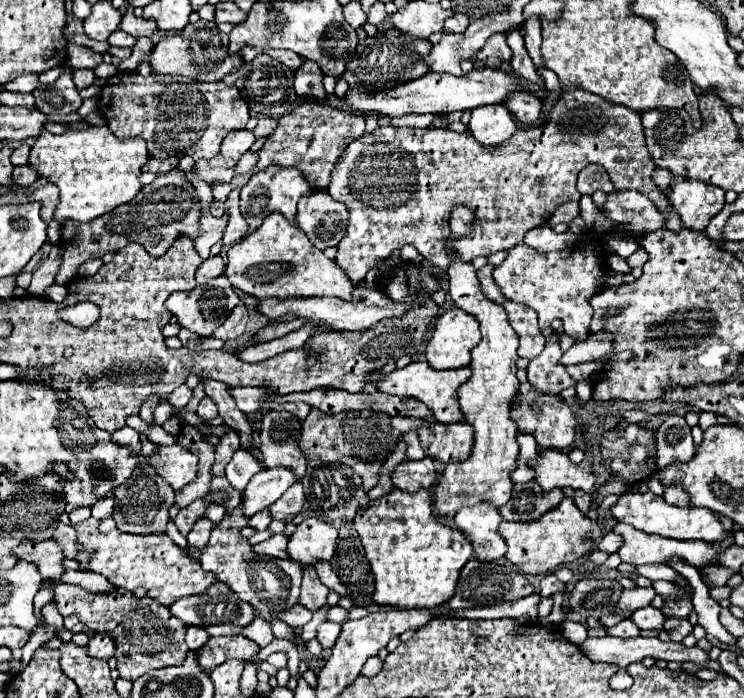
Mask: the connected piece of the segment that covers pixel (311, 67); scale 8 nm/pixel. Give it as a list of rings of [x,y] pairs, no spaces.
[[[304,62],[302,68],[294,74],[294,90],[300,98],[312,98],[312,100],[324,100],[326,98],[326,90],[322,86],[322,78],[324,74],[320,72],[320,68],[312,62]]]

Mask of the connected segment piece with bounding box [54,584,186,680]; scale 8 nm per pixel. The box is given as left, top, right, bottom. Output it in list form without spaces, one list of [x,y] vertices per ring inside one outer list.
[[[60,584],[54,590],[54,602],[62,616],[76,614],[82,624],[86,624],[96,634],[112,636],[116,644],[118,674],[126,680],[136,680],[138,676],[166,666],[182,664],[182,648],[186,648],[186,624],[170,614],[162,604],[142,604],[140,598],[132,596],[124,588],[116,594],[90,594],[72,584]]]

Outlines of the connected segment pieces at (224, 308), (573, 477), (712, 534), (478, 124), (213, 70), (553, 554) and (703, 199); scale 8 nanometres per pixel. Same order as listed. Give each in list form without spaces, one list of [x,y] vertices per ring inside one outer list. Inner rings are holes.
[[[218,276],[208,280],[202,286],[196,286],[190,292],[174,292],[168,300],[166,300],[166,308],[178,318],[178,324],[182,328],[188,328],[200,336],[210,336],[220,324],[224,324],[224,320],[230,316],[230,312],[234,310],[234,306],[240,302],[240,296],[236,294],[236,290],[230,286],[226,276]]]
[[[544,450],[534,460],[530,460],[528,466],[534,468],[534,480],[544,492],[570,486],[574,490],[582,488],[588,494],[596,494],[588,456],[580,464],[574,464],[562,450]]]
[[[626,492],[618,498],[618,502],[610,508],[610,514],[616,522],[624,522],[634,526],[640,532],[646,534],[658,534],[664,538],[674,540],[704,540],[704,542],[716,542],[724,540],[728,534],[724,526],[718,520],[718,514],[708,508],[680,508],[670,506],[662,500],[662,496],[656,496],[652,492]]]
[[[504,104],[480,106],[480,108],[472,110],[468,128],[470,128],[472,136],[484,146],[496,146],[518,130],[512,114],[508,112],[508,108]]]
[[[198,20],[196,24],[188,24],[182,32],[164,36],[154,46],[148,64],[152,66],[154,74],[184,76],[192,82],[220,82],[226,74],[242,66],[242,58],[240,54],[228,52],[228,36],[218,32],[216,22]]]
[[[564,498],[558,508],[546,512],[536,522],[506,522],[504,520],[504,522],[500,522],[498,532],[508,546],[506,560],[530,576],[550,574],[558,566],[570,564],[570,562],[582,558],[602,534],[600,526],[596,522],[592,522],[590,518],[584,518],[584,514],[576,508],[576,504],[570,498]]]
[[[680,182],[672,184],[670,192],[666,194],[672,208],[680,216],[684,228],[694,232],[704,232],[710,220],[720,212],[724,206],[724,190],[718,190],[710,184],[700,182]],[[714,200],[720,200],[720,208]]]

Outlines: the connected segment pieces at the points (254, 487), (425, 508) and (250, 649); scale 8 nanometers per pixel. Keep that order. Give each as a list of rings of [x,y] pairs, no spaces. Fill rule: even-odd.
[[[288,468],[260,470],[244,490],[242,512],[252,518],[256,512],[274,504],[294,482],[296,482],[296,476]]]
[[[394,490],[378,498],[372,506],[356,514],[354,528],[374,574],[372,602],[378,606],[412,610],[434,608],[448,602],[456,590],[462,566],[472,556],[472,544],[464,534],[436,520],[428,490],[414,494]]]
[[[220,636],[220,638],[210,638],[200,652],[200,666],[210,672],[212,668],[220,666],[224,660],[230,658],[240,658],[244,662],[250,662],[258,654],[260,646],[256,646],[252,640],[244,636]]]

